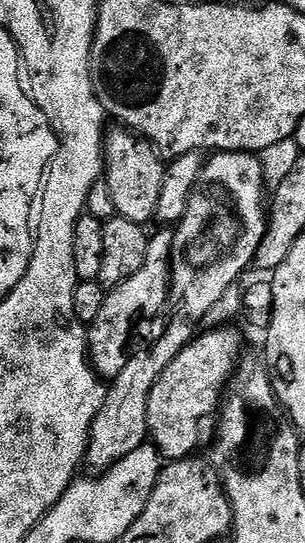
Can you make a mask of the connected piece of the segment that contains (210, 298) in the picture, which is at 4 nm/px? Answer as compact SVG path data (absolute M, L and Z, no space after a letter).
M219 152L210 155L201 165L201 173L191 190L191 198L187 202L187 214L175 225L173 245L169 255L169 298L167 316L169 321L161 328L161 333L150 342L149 348L142 352L134 351L129 357L127 366L108 385L105 401L95 414L93 425L89 431L89 445L85 448L86 465L104 470L110 468L131 450L139 450L149 439L149 423L147 422L147 402L151 398L151 390L155 390L155 382L159 382L159 374L167 370L169 363L188 346L190 340L198 335L199 329L206 323L210 310L227 294L229 288L238 283L237 279L245 272L245 267L252 265L257 258L259 242L263 242L267 223L267 185L260 155L251 152Z

